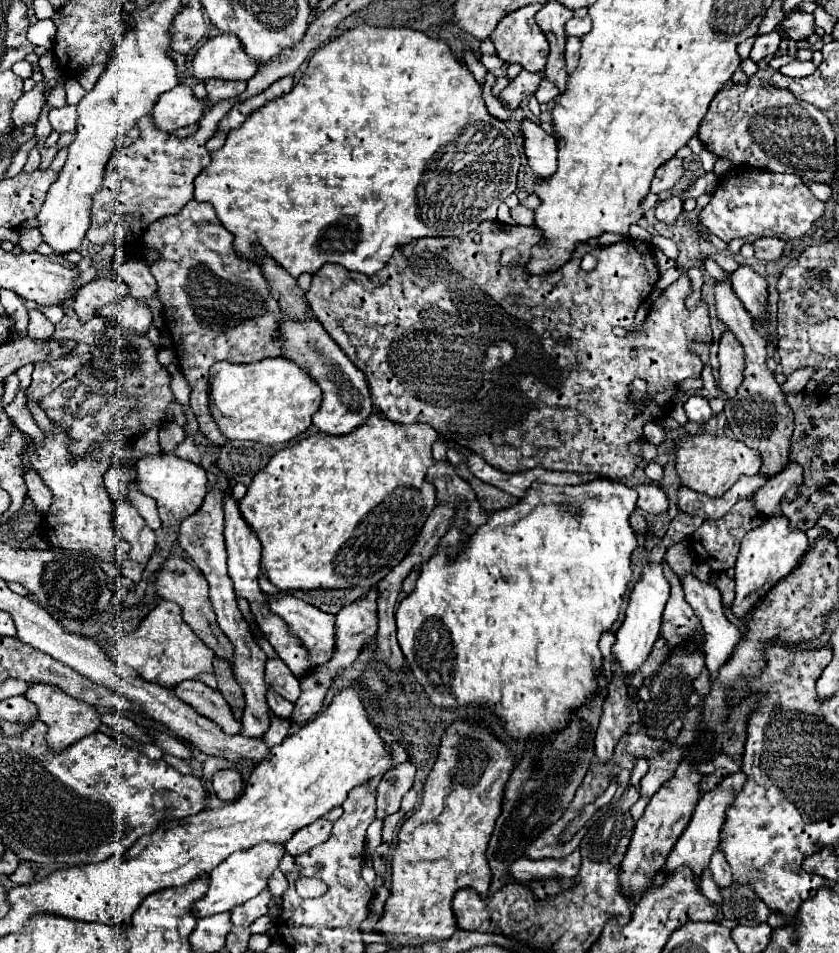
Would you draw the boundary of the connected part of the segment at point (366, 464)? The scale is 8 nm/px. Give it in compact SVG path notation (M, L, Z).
M371 413L367 417L367 421L363 425L359 425L357 429L353 429L349 435L327 435L327 433L317 433L317 435L309 435L301 441L297 441L291 447L285 447L281 451L277 451L271 461L267 463L265 469L261 469L251 485L247 487L247 495L239 501L239 509L245 517L245 521L255 529L257 537L263 543L263 563L261 569L265 571L265 575L269 577L269 581L275 587L281 587L281 591L289 591L289 589L331 589L331 587L375 587L413 547L413 543L417 541L425 519L429 517L429 513L435 507L435 485L431 485L425 475L427 469L433 465L433 457L431 457L431 445L437 439L437 431L429 425L423 423L415 423L415 425L401 425L401 423L393 423L385 417L381 417L379 413Z

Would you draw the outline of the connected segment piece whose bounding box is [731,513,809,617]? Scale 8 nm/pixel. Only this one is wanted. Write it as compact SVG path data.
M775 513L771 517L767 517L759 527L751 529L743 541L741 541L741 551L735 563L735 585L737 585L737 595L735 601L731 605L733 613L743 617L751 611L751 607L779 581L783 579L787 573L791 573L791 569L795 569L795 565L799 563L799 557L803 557L803 553L807 551L809 541L803 529L799 527L791 527L789 519L783 513Z

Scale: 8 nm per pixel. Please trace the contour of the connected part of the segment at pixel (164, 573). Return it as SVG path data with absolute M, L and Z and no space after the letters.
M171 557L169 561L163 563L159 575L157 575L157 591L163 595L163 599L169 599L173 603L177 603L183 611L183 619L185 623L215 651L217 657L225 659L231 663L233 657L233 649L231 643L227 641L225 633L219 629L217 619L215 619L215 611L211 607L209 595L207 595L207 581L203 577L203 573L199 573L199 569L195 569L193 565L189 565L185 559L181 557Z

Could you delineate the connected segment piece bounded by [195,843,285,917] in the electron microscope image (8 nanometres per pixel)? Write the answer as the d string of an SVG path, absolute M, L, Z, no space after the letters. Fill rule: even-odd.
M259 843L251 849L229 855L221 865L217 865L209 873L209 891L205 893L205 897L201 901L195 903L195 915L207 917L207 915L231 911L235 905L241 905L245 901L249 901L251 897L259 895L267 887L267 879L279 867L279 861L283 859L283 855L285 855L285 847L281 843L277 843L277 845Z

